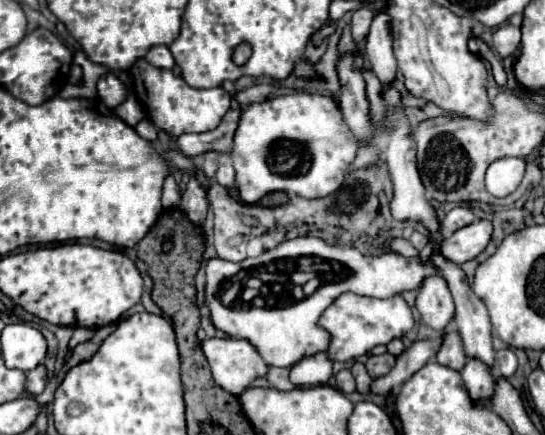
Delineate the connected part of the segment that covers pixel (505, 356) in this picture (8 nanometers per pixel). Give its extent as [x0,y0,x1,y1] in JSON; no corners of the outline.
[495,350,517,378]

